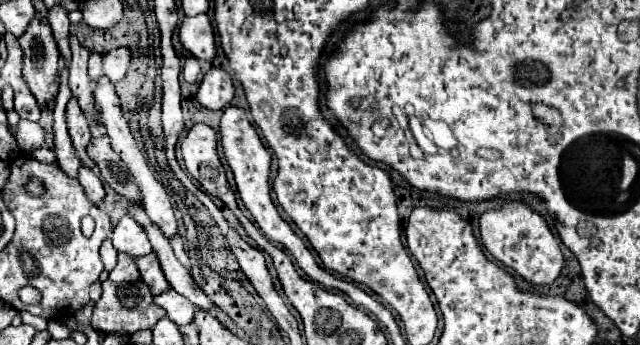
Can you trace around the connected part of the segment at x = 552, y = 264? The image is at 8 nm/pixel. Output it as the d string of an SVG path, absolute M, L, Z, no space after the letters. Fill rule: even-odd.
M509 202L501 208L493 208L479 218L481 244L491 252L491 256L511 270L515 270L531 286L547 286L559 278L563 268L561 248L547 228L547 222L533 212L525 202Z

